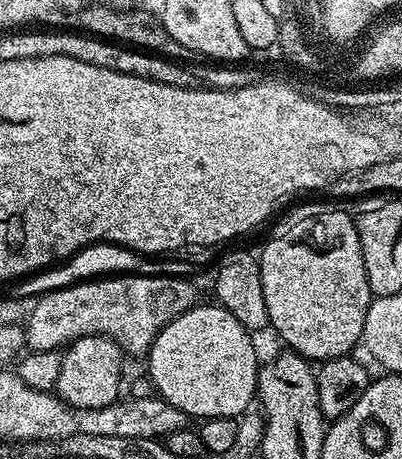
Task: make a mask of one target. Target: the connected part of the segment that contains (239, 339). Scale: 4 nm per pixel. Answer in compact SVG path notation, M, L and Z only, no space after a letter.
M214 303L202 304L166 324L151 344L150 352L146 353L145 361L147 360L147 368L151 371L151 380L155 383L154 391L159 399L185 411L190 418L242 417L248 411L246 408L250 406L251 400L253 404L256 399L261 367L261 360L255 357L252 333L241 326L241 322L237 322L237 318L229 314L229 310Z

